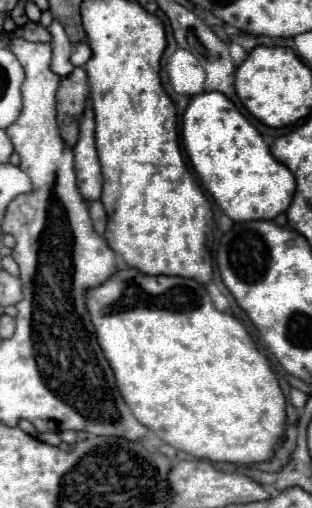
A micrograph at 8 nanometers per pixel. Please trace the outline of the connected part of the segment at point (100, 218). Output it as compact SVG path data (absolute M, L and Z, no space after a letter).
M92 201L88 205L88 211L90 211L90 219L92 219L92 227L98 235L104 235L104 229L106 229L106 213L104 213L104 207L100 201Z

